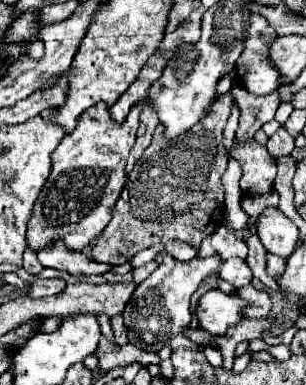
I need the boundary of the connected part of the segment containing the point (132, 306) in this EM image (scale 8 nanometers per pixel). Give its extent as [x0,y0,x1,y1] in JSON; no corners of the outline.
[123,255,221,351]

